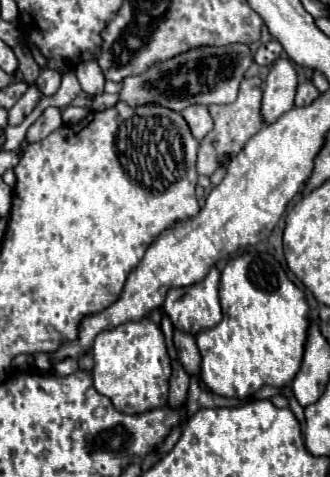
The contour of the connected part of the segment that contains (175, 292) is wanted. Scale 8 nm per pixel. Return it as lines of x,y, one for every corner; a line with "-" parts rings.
212,267
200,283
170,289
162,307
172,319
172,325
196,335
198,331
220,323
222,309
218,299
218,283
220,271

